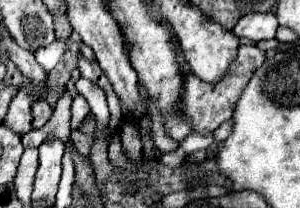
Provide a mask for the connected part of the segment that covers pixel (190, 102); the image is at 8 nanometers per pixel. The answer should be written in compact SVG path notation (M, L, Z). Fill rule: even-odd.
M246 44L238 48L238 60L234 62L234 68L228 70L228 74L224 76L222 82L218 82L216 86L212 84L204 84L202 80L198 80L194 74L186 76L184 82L184 98L182 98L182 108L184 114L188 118L192 118L194 122L194 130L196 132L212 132L216 130L224 120L228 120L232 116L234 104L238 102L238 96L242 94L242 88L246 88L246 84L250 82L250 76L254 76L254 72L264 64L266 60L266 52L260 50L254 44Z

